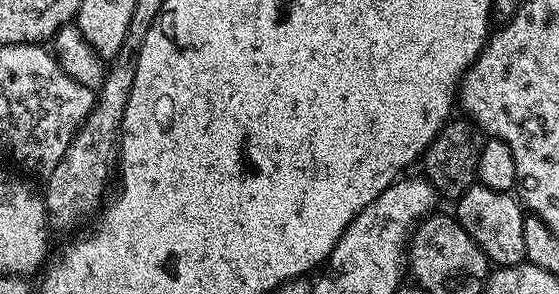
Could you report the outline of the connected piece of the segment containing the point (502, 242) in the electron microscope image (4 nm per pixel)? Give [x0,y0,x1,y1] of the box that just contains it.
[455,184,526,267]

